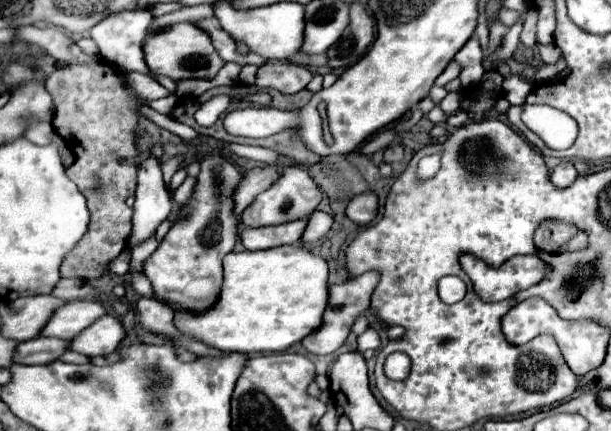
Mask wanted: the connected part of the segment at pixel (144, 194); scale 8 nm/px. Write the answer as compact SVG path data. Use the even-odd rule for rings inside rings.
M149 157L139 165L139 185L135 193L133 207L133 233L129 237L129 247L139 245L147 237L151 237L159 223L167 219L171 213L171 195L165 189L161 161L157 157Z

